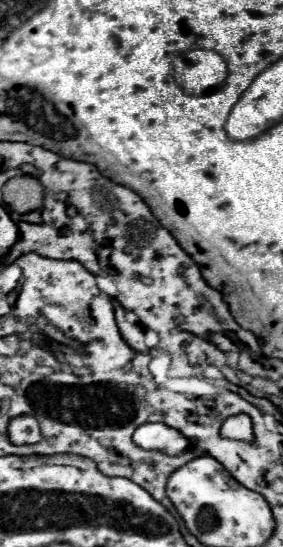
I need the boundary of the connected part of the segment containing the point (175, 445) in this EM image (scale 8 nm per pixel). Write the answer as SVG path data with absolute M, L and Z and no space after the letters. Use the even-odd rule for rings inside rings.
M166 423L140 425L134 431L132 439L142 449L162 451L162 453L168 453L168 455L178 455L190 445L190 439L186 439L178 429L168 427Z

